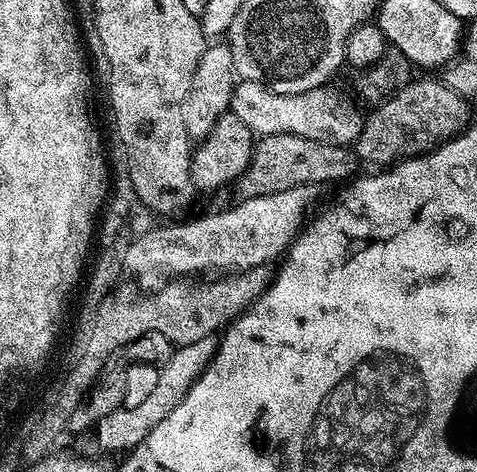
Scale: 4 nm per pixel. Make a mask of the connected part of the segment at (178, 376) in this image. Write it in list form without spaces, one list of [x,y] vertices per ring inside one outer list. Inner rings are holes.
[[[211,337],[194,340],[194,344],[175,347],[172,355],[157,369],[160,371],[156,374],[156,383],[145,392],[141,402],[136,402],[133,406],[122,404],[117,410],[111,410],[106,416],[102,416],[96,423],[94,435],[96,434],[97,448],[130,452],[142,440],[146,440],[149,432],[158,428],[158,424],[162,424],[162,420],[166,420],[166,416],[170,416],[170,412],[194,384],[196,377],[206,369],[212,355],[216,353],[217,345],[217,339]]]

